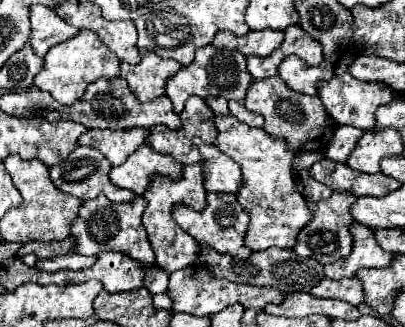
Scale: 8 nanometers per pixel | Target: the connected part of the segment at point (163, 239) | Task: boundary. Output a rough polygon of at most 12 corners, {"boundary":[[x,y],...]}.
{"boundary":[[200,163],[182,179],[154,175],[142,225],[156,265],[194,265],[200,245],[172,219],[176,203],[206,207]]}

